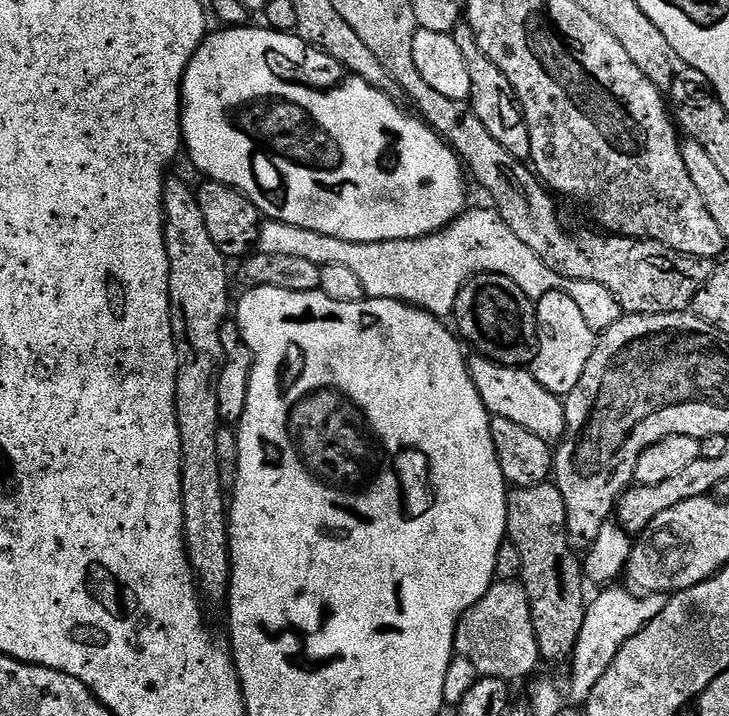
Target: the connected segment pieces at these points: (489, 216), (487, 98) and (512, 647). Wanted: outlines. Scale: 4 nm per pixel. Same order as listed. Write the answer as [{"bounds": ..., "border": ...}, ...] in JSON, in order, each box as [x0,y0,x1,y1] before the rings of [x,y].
[{"bounds":[262,206,622,333],"border":[[[485,206],[461,212],[460,217],[447,224],[440,232],[435,232],[422,238],[413,240],[391,240],[390,242],[374,242],[373,244],[355,244],[346,242],[342,238],[330,238],[326,234],[318,234],[314,230],[302,230],[302,226],[290,226],[277,220],[268,220],[263,225],[262,236],[265,241],[272,240],[270,250],[274,254],[298,254],[298,258],[306,258],[309,262],[314,262],[318,267],[326,266],[346,266],[362,281],[365,297],[374,300],[401,300],[404,304],[412,304],[416,308],[422,308],[437,318],[448,318],[456,311],[456,299],[463,290],[464,283],[472,280],[476,276],[481,276],[487,272],[508,276],[526,295],[534,301],[538,301],[546,294],[562,289],[574,302],[578,302],[578,310],[586,314],[586,323],[590,325],[590,330],[596,333],[605,332],[614,322],[618,322],[622,315],[620,303],[606,290],[606,286],[598,286],[598,282],[578,282],[577,280],[564,281],[561,276],[554,274],[530,246],[524,245],[522,238],[502,222],[502,218],[496,213],[495,208]]]},{"bounds":[451,22,532,162],"border":[[[461,22],[451,31],[454,42],[458,42],[458,50],[462,50],[462,58],[466,58],[466,71],[470,73],[470,103],[478,118],[482,118],[486,130],[505,148],[510,154],[514,154],[516,160],[525,162],[532,159],[532,147],[530,146],[530,130],[524,117],[524,111],[520,105],[520,99],[516,97],[514,86],[510,86],[510,78],[482,54],[482,46],[478,46],[478,38],[474,38],[474,30],[467,22]]]},{"bounds":[455,582,541,682],"border":[[[496,582],[490,591],[482,594],[456,627],[455,655],[474,662],[474,670],[480,676],[493,676],[509,682],[520,680],[541,663],[538,642],[534,634],[534,622],[530,614],[530,602],[526,590],[519,582]]]}]

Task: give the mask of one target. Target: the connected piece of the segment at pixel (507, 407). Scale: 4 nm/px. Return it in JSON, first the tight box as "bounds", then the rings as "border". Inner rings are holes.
{"bounds":[468,354,566,445],"border":[[[476,354],[473,357],[468,360],[468,372],[492,416],[510,418],[510,422],[526,426],[530,434],[538,434],[538,438],[542,438],[547,444],[555,445],[563,440],[566,414],[561,397],[550,394],[550,390],[543,388],[528,368],[506,368],[502,364],[495,364],[493,360],[487,360],[485,356]]]}

